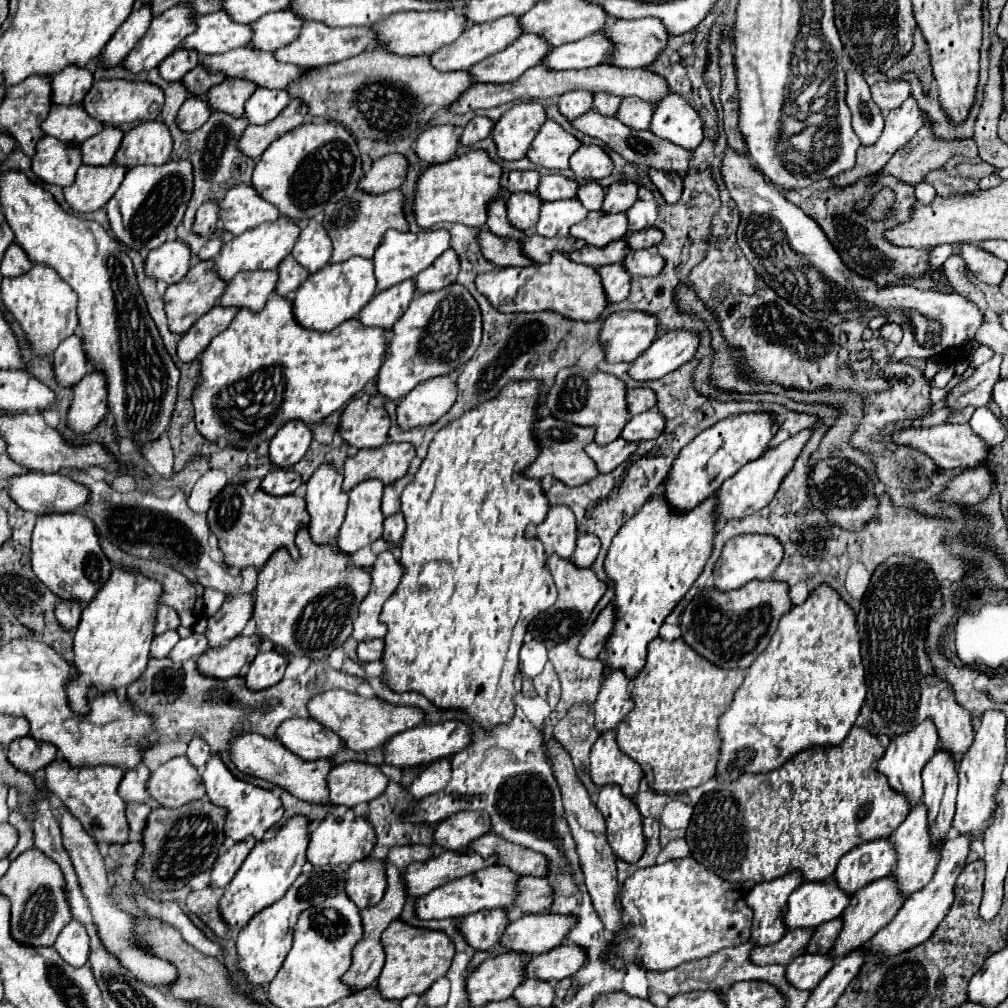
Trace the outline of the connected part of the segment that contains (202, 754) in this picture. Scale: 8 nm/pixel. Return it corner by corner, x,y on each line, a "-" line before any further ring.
194,737
188,745
188,753
186,753
188,761
196,767
196,769
204,769
206,761
210,759
210,747
206,741
202,741
200,737

